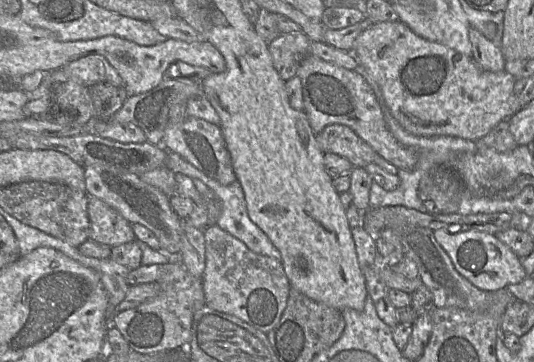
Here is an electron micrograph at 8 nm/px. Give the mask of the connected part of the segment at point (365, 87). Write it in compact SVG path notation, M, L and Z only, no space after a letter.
M309 54L300 62L296 76L302 84L303 111L315 135L332 124L346 125L378 155L398 169L412 170L416 166L417 151L403 146L393 137L387 128L381 105L372 87L360 74Z

